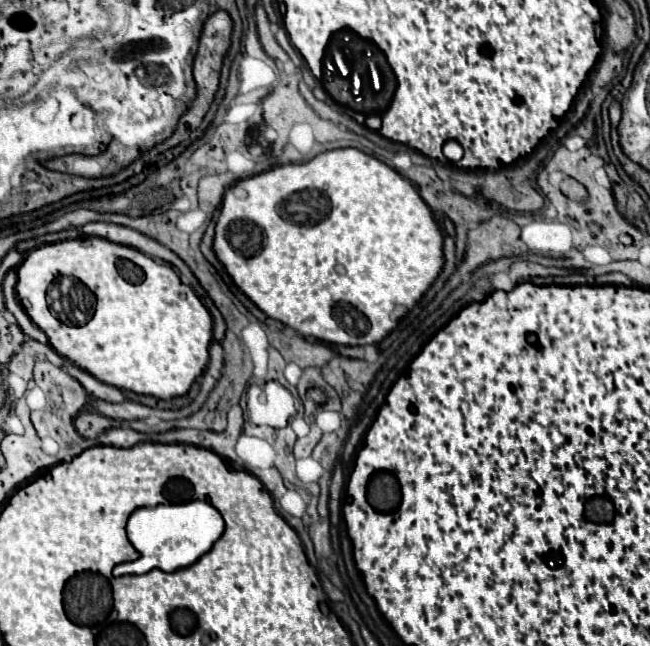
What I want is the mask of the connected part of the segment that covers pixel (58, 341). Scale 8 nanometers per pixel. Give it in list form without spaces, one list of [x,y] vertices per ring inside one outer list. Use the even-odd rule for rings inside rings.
[[[71,238],[71,240],[61,240],[55,244],[43,244],[39,248],[33,248],[25,256],[21,266],[17,268],[17,296],[21,300],[21,306],[29,314],[29,318],[47,334],[49,344],[53,346],[53,350],[57,354],[65,356],[67,360],[71,360],[79,368],[87,370],[89,374],[93,374],[101,382],[111,384],[119,390],[131,390],[137,394],[151,394],[151,396],[163,398],[163,400],[183,396],[183,394],[187,394],[193,380],[203,372],[203,368],[209,360],[209,344],[211,344],[213,334],[211,334],[211,316],[209,316],[207,308],[201,304],[201,300],[195,296],[195,292],[179,280],[177,272],[171,266],[167,266],[165,262],[161,264],[159,260],[153,260],[147,254],[143,254],[131,246],[119,246],[119,244],[105,240],[105,238]]]

